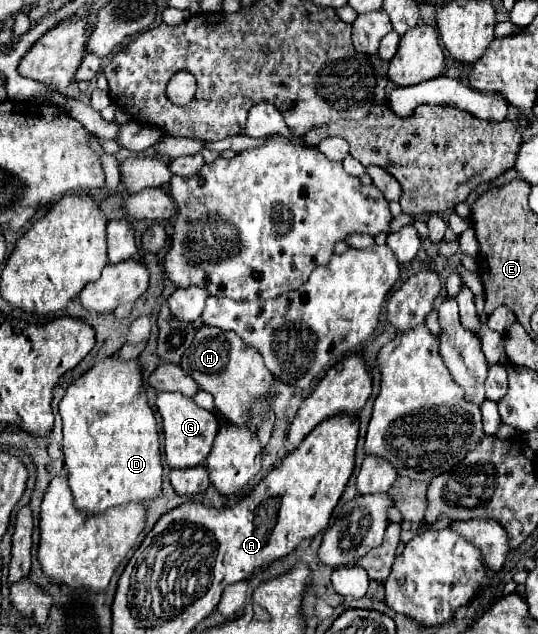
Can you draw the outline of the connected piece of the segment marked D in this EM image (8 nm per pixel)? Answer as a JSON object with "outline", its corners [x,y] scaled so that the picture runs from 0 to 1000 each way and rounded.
{"outline":[[[199,562],[177,568],[173,577],[139,596],[110,634],[117,659],[117,713],[128,751],[128,767],[139,798],[158,808],[195,808],[199,801],[236,792],[281,792],[299,776],[299,713],[292,688],[292,662],[273,634],[266,609],[266,574],[258,568],[225,568]]]}

